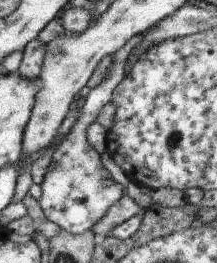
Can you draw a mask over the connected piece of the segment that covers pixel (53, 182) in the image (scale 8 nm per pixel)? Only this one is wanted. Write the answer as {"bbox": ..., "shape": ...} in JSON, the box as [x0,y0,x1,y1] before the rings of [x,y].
{"bbox":[40,49,129,235],"shape":[[[120,49],[113,57],[116,60],[116,65],[113,67],[111,76],[90,90],[81,117],[55,148],[50,165],[40,184],[42,188],[40,203],[45,215],[72,235],[82,234],[94,228],[95,224],[108,214],[111,206],[118,204],[126,193],[126,188],[112,178],[112,174],[104,166],[98,150],[88,140],[90,126],[94,122],[100,121],[99,114],[108,103],[112,102],[113,92],[125,77],[125,62],[129,57],[128,52]]]}

